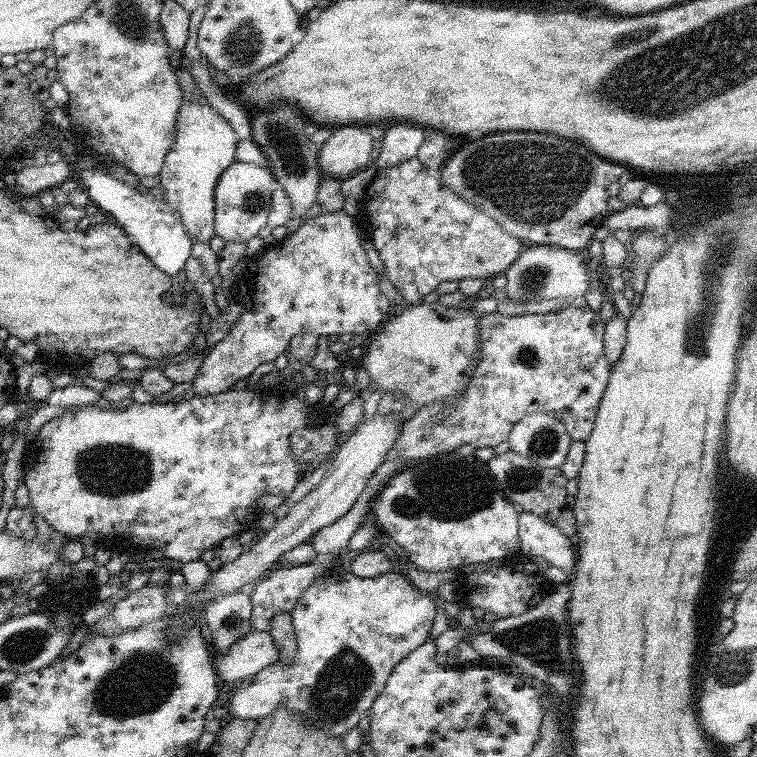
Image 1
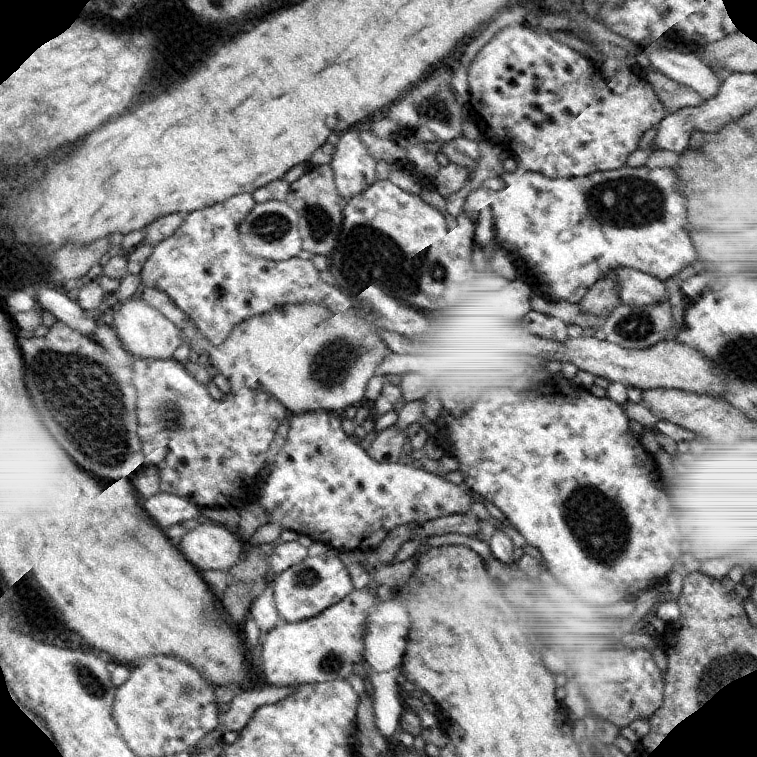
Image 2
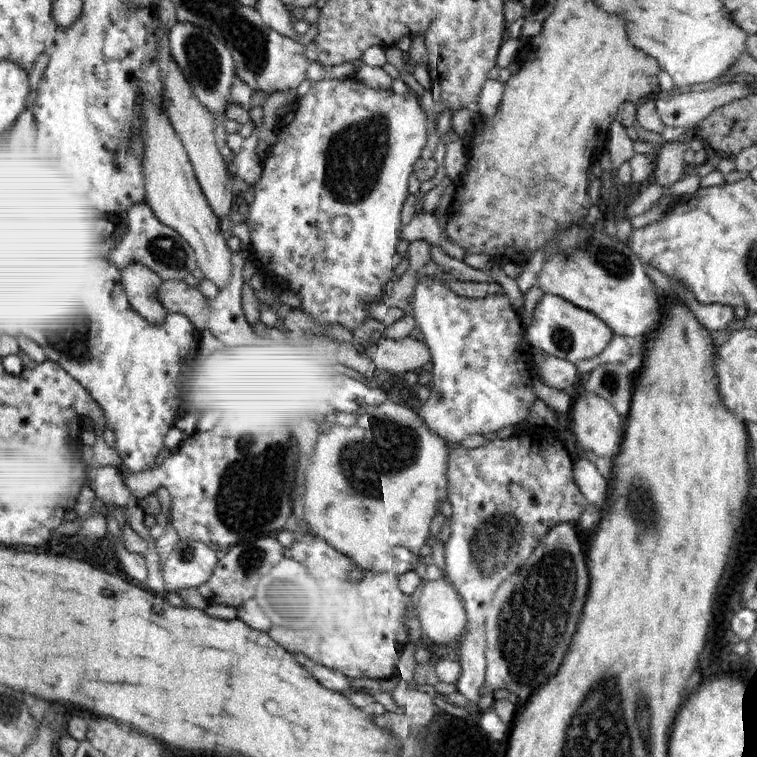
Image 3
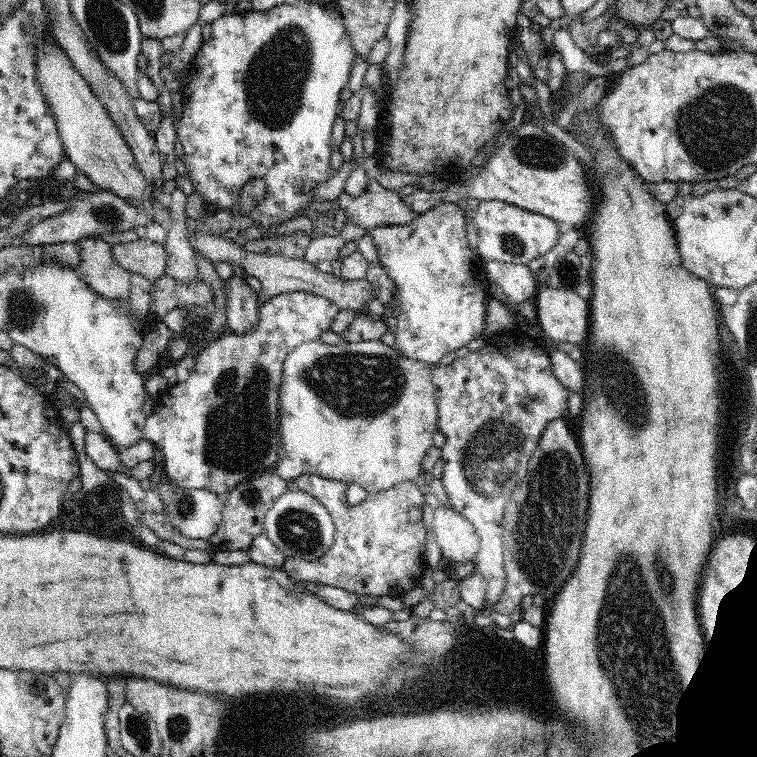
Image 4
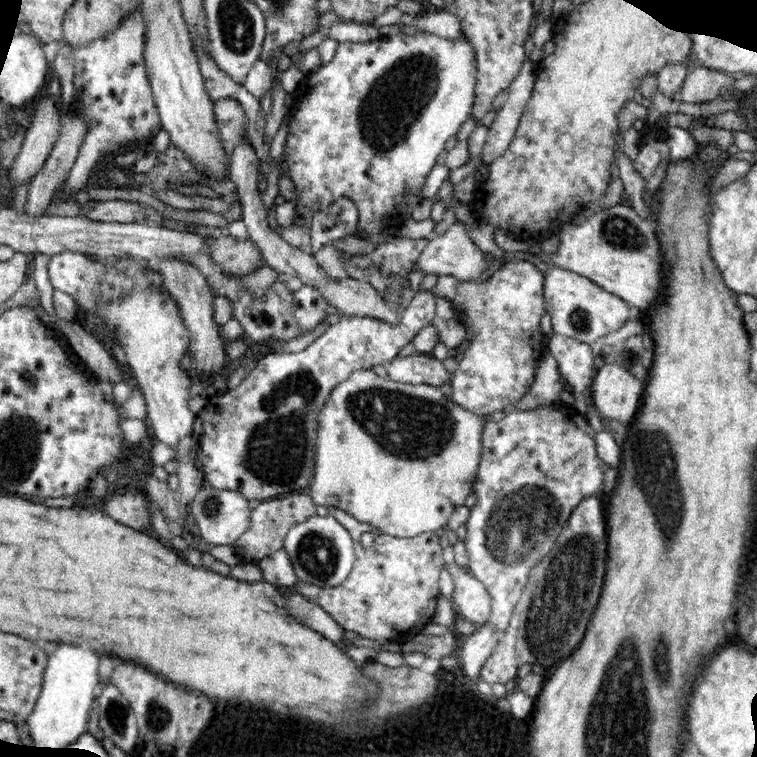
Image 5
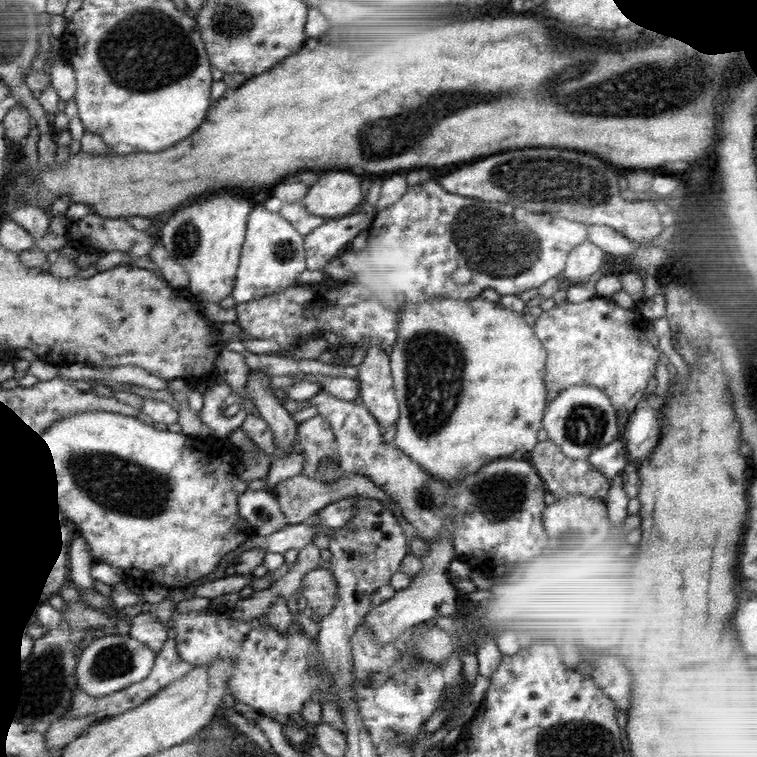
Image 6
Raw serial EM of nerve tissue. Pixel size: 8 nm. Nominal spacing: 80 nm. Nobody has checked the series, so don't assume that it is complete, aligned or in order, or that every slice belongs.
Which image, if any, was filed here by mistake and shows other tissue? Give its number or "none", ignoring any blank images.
none

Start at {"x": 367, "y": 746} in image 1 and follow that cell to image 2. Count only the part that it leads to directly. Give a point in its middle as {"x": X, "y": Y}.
{"x": 738, "y": 93}

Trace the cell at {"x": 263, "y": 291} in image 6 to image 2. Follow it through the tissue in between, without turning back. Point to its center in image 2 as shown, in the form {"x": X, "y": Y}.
{"x": 305, "y": 591}

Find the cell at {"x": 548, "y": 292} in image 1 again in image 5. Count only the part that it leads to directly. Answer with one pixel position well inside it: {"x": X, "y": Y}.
{"x": 471, "y": 597}

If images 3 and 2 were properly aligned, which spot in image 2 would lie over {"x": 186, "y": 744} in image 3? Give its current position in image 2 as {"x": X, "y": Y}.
{"x": 210, "y": 62}

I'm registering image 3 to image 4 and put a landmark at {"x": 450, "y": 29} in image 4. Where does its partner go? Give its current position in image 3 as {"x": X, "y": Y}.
{"x": 541, "y": 116}

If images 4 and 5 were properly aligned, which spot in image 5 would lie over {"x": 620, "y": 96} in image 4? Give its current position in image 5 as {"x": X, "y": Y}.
{"x": 721, "y": 198}

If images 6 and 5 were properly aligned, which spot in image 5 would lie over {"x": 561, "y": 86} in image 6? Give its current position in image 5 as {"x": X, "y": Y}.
{"x": 648, "y": 635}

